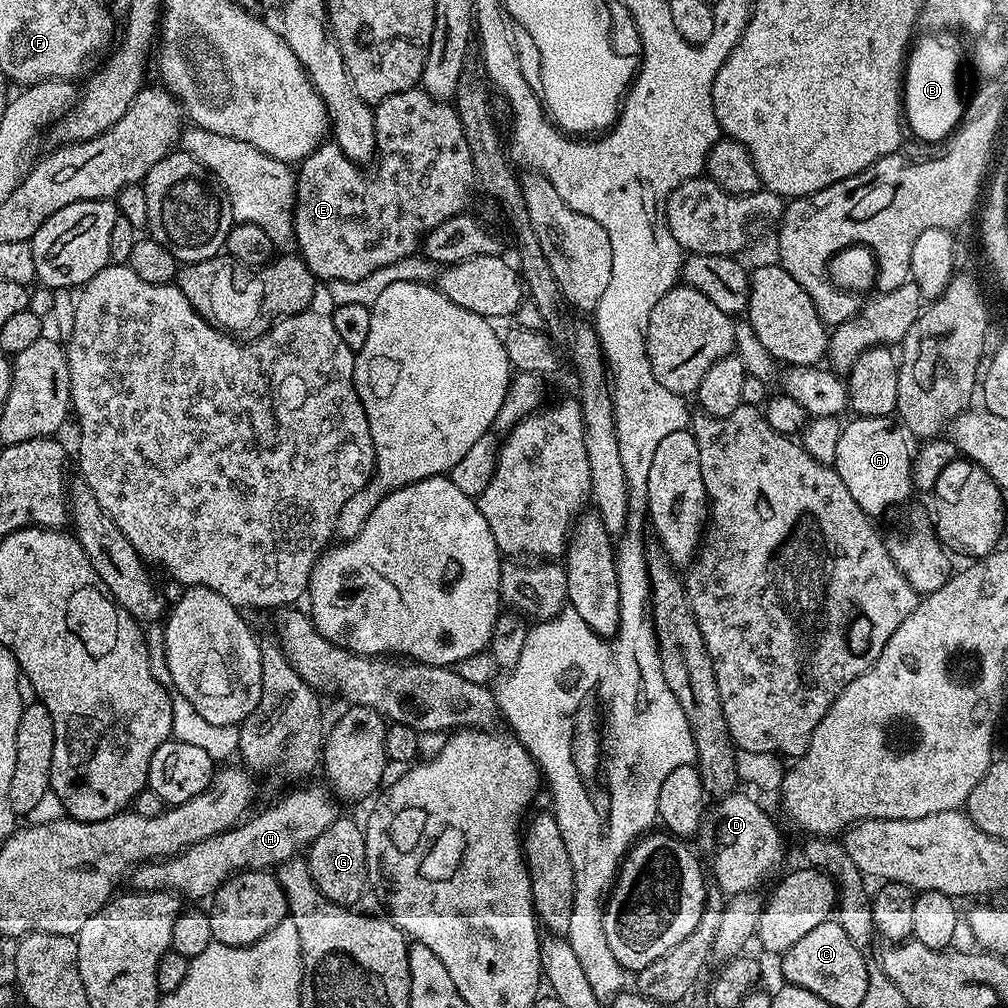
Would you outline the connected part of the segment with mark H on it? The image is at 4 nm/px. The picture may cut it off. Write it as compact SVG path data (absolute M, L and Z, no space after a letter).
M308 784L282 797L273 808L258 813L253 820L245 819L224 832L191 844L177 856L137 864L130 873L131 887L138 892L170 892L200 900L203 896L204 899L212 897L237 872L272 870L299 857L312 840L338 818L337 797L320 784Z

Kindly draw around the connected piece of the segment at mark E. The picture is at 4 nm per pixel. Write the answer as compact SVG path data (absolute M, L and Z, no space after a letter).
M417 86L405 92L390 94L385 100L379 101L375 105L374 115L376 117L376 155L374 157L376 172L367 176L364 173L365 169L350 158L346 158L346 154L342 154L342 150L335 142L319 144L306 159L299 161L296 172L294 244L295 247L300 247L298 255L304 261L304 265L312 271L312 275L316 277L317 281L345 280L346 282L354 282L355 280L364 280L370 274L374 274L374 270L398 262L398 258L417 255L424 235L430 230L434 230L434 226L446 222L451 216L467 213L469 211L468 203L472 200L472 191L477 191L478 181L474 170L474 158L470 158L470 146L466 146L466 134L462 130L462 122L451 103L436 100L430 94L426 94L423 88Z

